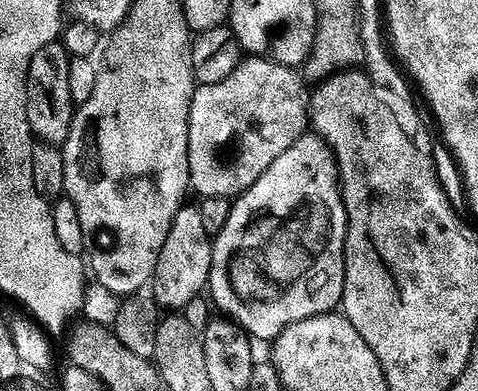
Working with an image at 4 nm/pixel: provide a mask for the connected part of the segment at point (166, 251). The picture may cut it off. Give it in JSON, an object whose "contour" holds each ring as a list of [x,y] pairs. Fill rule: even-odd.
{"contour":[[[182,205],[171,221],[171,233],[159,249],[159,261],[151,280],[151,291],[158,304],[165,309],[185,309],[197,294],[206,290],[211,269],[213,245],[207,229],[203,225],[200,206]],[[153,287],[153,288],[152,288]]]}

